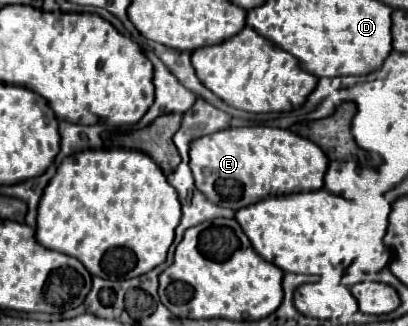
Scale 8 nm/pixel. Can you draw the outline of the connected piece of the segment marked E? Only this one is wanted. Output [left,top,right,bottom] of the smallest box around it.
[191,126,329,210]

